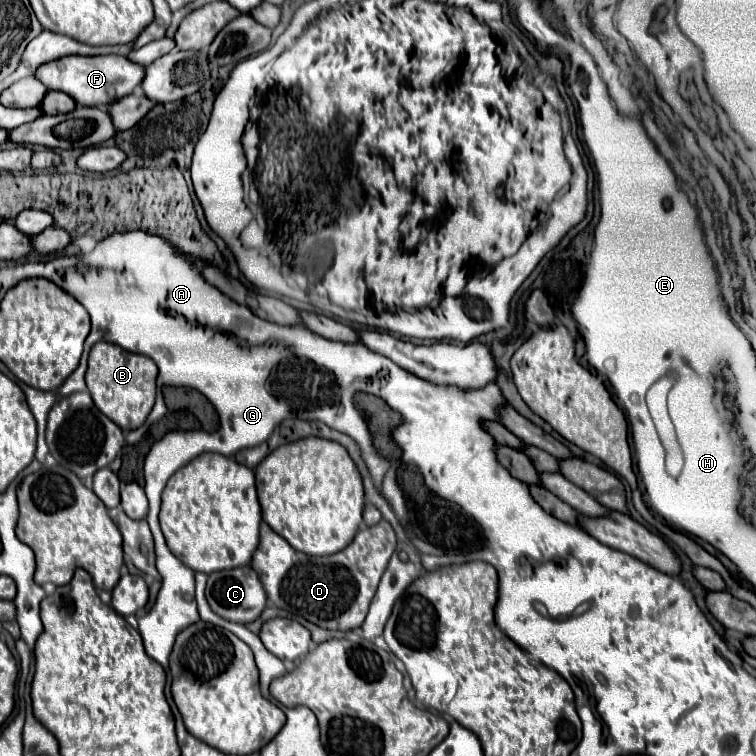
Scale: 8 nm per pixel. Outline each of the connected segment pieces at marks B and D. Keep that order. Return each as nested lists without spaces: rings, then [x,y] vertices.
[[[97,342],[89,352],[89,368],[85,374],[89,394],[95,406],[121,430],[129,432],[145,422],[157,394],[155,378],[157,378],[155,362],[141,354],[131,354],[109,342]]]
[[[385,520],[377,522],[375,526],[361,528],[347,548],[331,556],[307,556],[303,552],[295,552],[263,522],[259,546],[249,566],[257,572],[267,592],[269,604],[291,614],[303,616],[319,628],[345,632],[363,624],[369,602],[393,552],[395,532]]]

